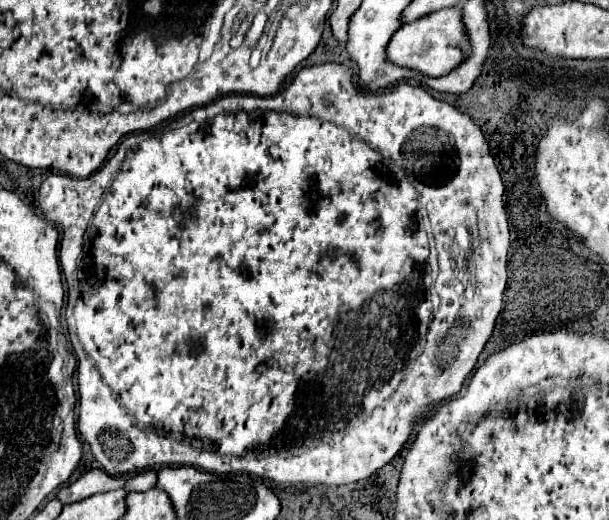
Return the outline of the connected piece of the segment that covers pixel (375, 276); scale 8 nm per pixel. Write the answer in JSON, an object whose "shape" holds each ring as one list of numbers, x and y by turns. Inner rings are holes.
{"shape":[[343,64,305,67,297,72,297,76,287,88,271,96,223,96,211,102,209,106,195,108,195,112,197,110,199,116,195,116,191,110,181,118,183,122,191,124,175,124,175,118,171,118,153,126,151,136,143,136,143,140,139,140,135,148,131,148,133,136,125,138,117,146,113,156,103,164,103,168,93,172,89,178,53,174,39,188,39,206,45,218,63,226,59,262,65,280,69,284,67,288,71,288,71,306,66,309,65,318,69,338,77,357,78,432,81,432,81,436,87,440,97,462,101,462,103,468,113,476,173,464,173,466,195,466,217,474,249,472,261,478,275,480,279,484,307,482,307,484,339,486,365,480,375,470,383,468,387,462,393,460,393,456,409,440,415,424,425,416,425,412,433,408,433,404,449,396,455,396,461,390,467,374,473,370,477,356,481,354,485,342,493,332,495,318,501,312,503,290,508,278,509,222,503,208,505,188,499,170,495,166,495,160,489,152,489,146,483,138,483,132,479,130,479,126,471,122,467,114,455,110,447,102,435,100,423,88,409,86,407,82,401,82,381,93,369,90,365,92,353,84,353,70,349,70],[231,108,275,110,275,112,231,112],[203,112,209,112,209,116,207,120,203,120,203,124,199,124,201,118,205,116],[406,168,409,168,407,174,411,174,411,168,415,168,415,177,405,176,403,169],[457,232,470,234,471,257,468,259,458,258],[428,269,435,276,432,285],[393,282,403,282,405,286,403,298,399,298,403,286,399,284,393,286,397,288,393,290,397,302,401,300,407,304,407,298,411,296,409,302,411,308,407,312,405,310,399,312,395,304,389,306,379,300,383,288,391,288],[463,288,468,288,467,296,463,296],[419,304,425,306,423,312,425,318,423,314,417,316,415,312],[459,316,467,316,467,320,471,320,471,328,451,330,451,320,459,320]]}

